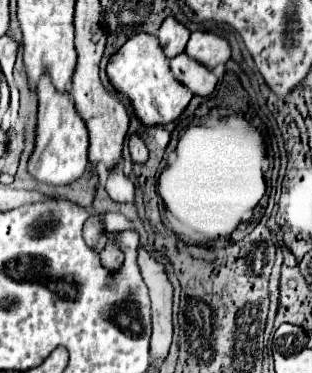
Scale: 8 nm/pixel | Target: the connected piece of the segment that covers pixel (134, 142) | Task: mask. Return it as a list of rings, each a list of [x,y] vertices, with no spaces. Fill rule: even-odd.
[[[136,133],[130,135],[128,137],[128,147],[130,147],[130,155],[132,155],[134,163],[144,163],[148,159],[148,149],[146,149],[140,135],[136,135]]]

